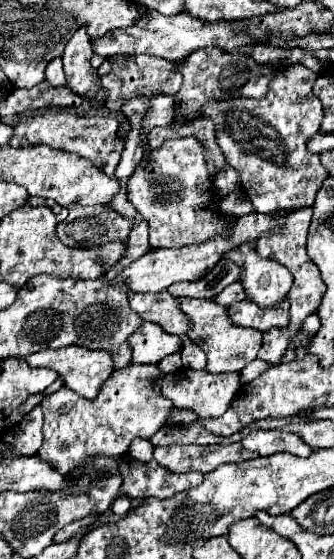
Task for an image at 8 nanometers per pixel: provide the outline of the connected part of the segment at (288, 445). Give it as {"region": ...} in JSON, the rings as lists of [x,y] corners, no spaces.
{"region":[[[250,431],[244,439],[242,445],[250,451],[256,451],[262,457],[270,457],[276,453],[292,453],[298,457],[308,457],[314,449],[308,447],[298,433],[286,433],[286,431]]]}

